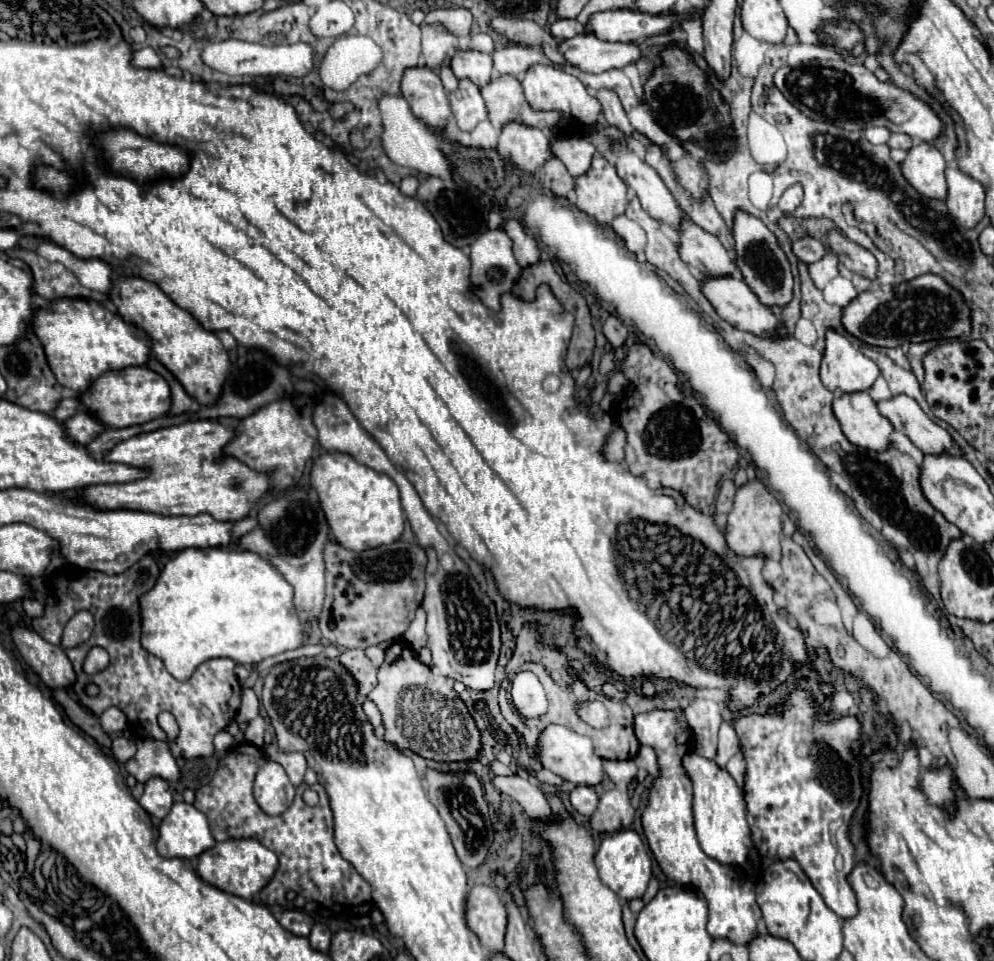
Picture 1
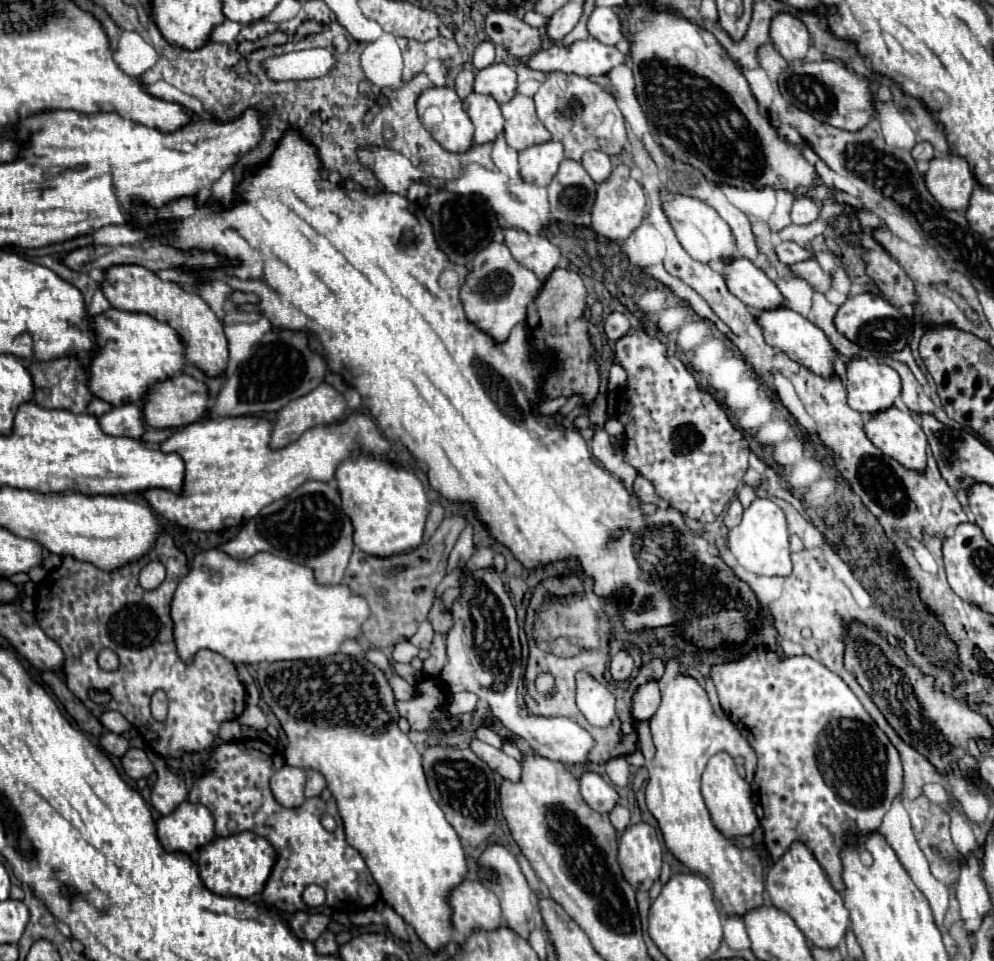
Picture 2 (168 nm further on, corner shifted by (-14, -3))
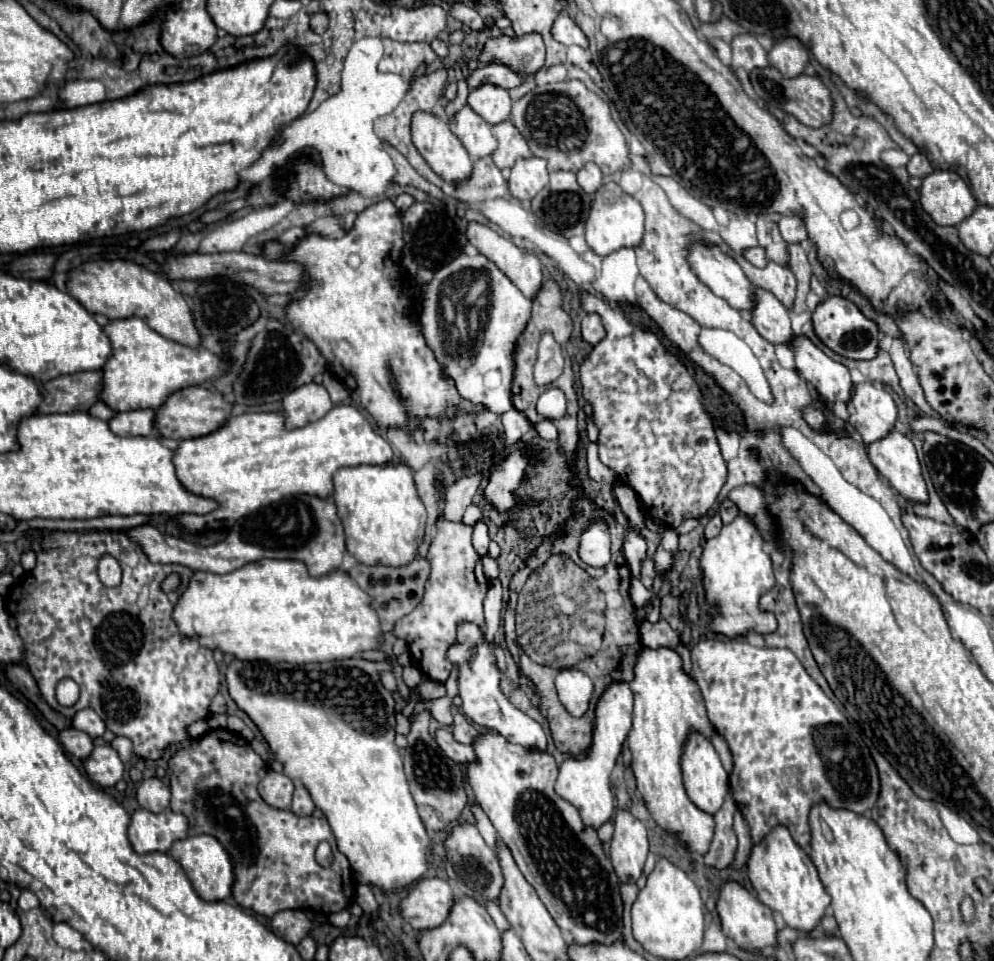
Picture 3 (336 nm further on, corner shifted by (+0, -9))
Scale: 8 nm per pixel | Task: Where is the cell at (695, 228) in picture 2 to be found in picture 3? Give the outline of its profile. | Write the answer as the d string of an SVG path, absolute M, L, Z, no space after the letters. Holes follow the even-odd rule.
M693 243L691 245L691 255L689 255L689 265L693 269L693 273L721 299L725 299L733 309L741 311L741 313L751 313L755 307L755 287L751 285L751 281L745 277L743 269L735 263L735 259L731 259L719 245L701 245L701 243Z

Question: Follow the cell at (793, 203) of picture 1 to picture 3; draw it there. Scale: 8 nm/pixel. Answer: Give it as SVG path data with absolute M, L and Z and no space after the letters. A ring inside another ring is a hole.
M781 217L779 231L781 231L781 237L787 243L801 243L801 241L807 239L805 225L803 225L803 221L799 217Z

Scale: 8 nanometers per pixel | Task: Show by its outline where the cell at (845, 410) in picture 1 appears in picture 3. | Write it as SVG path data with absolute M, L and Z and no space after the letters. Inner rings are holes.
M891 431L881 441L869 445L869 461L889 481L889 485L907 501L929 501L921 463L911 439Z

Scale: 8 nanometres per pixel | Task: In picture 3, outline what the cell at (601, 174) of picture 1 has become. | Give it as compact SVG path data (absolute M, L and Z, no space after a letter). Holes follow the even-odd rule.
M605 183L597 193L595 201L585 225L585 241L587 245L601 257L623 249L623 247L639 247L643 239L643 209L639 201L631 195L623 193L617 183Z

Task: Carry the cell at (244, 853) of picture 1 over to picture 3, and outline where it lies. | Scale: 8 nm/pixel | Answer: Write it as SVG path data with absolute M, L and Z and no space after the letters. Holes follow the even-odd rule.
M189 835L185 841L175 841L169 849L171 857L185 869L193 889L197 895L205 901L221 901L231 897L233 887L233 867L229 861L227 851L221 847L221 843L211 835Z

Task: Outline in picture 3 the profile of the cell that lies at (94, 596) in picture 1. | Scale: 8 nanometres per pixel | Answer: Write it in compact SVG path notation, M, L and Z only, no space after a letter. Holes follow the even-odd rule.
M103 531L45 533L41 551L37 551L37 565L13 585L7 597L7 611L17 621L17 633L25 643L25 663L47 705L65 717L73 717L79 709L91 707L105 721L109 731L131 739L133 753L143 759L159 759L165 747L189 739L185 733L187 725L209 715L207 707L219 691L219 669L213 661L213 653L201 647L197 637L181 635L171 619L173 607L187 589L191 577L193 571L185 565L151 563L139 545L117 531L111 535L103 535ZM105 553L113 555L123 567L123 581L119 587L105 587L97 577L97 561ZM173 571L181 575L181 587L163 593L159 589L161 581ZM65 677L71 677L81 687L81 699L73 707L63 707L55 699L55 687Z

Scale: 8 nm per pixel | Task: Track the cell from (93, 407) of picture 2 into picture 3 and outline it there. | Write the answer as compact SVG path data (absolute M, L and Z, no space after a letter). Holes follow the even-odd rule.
M99 401L99 403L95 403L93 407L91 407L91 411L89 411L93 417L99 417L99 419L103 419L103 421L109 421L109 419L113 419L115 417L115 411L113 409L109 409L109 405L105 405L103 401Z

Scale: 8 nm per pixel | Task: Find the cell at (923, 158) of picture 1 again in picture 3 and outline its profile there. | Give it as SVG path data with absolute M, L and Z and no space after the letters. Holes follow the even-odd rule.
M933 171L923 179L921 205L937 225L959 225L977 209L967 183L953 171Z

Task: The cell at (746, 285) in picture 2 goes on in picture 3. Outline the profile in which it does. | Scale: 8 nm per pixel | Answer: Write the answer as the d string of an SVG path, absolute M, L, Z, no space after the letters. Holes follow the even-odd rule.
M757 289L755 291L757 305L753 309L753 325L773 345L789 345L793 341L795 333L791 329L789 309L783 307L783 303L771 295L769 291Z

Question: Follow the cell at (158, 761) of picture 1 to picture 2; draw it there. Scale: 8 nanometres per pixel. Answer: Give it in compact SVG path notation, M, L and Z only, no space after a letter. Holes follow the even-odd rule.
M131 747L131 749L125 753L125 757L123 757L123 769L125 769L125 773L127 773L131 779L149 777L149 775L155 771L155 767L153 767L153 763L149 761L149 757L145 755L145 751L143 751L143 749L135 749L135 747Z

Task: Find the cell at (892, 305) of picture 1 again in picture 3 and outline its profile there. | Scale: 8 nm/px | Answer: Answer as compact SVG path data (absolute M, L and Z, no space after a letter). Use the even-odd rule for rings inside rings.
M827 297L813 311L813 329L817 337L835 353L849 359L873 359L877 355L879 331L877 325L863 317L863 313L851 301L843 297Z

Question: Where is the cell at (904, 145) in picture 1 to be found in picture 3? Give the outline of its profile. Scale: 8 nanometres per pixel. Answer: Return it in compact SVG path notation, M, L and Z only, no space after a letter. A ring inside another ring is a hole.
M915 153L915 155L909 159L909 163L907 163L907 171L909 171L911 177L923 179L923 177L927 177L929 173L933 173L933 167L931 167L929 159L927 159L923 153Z

